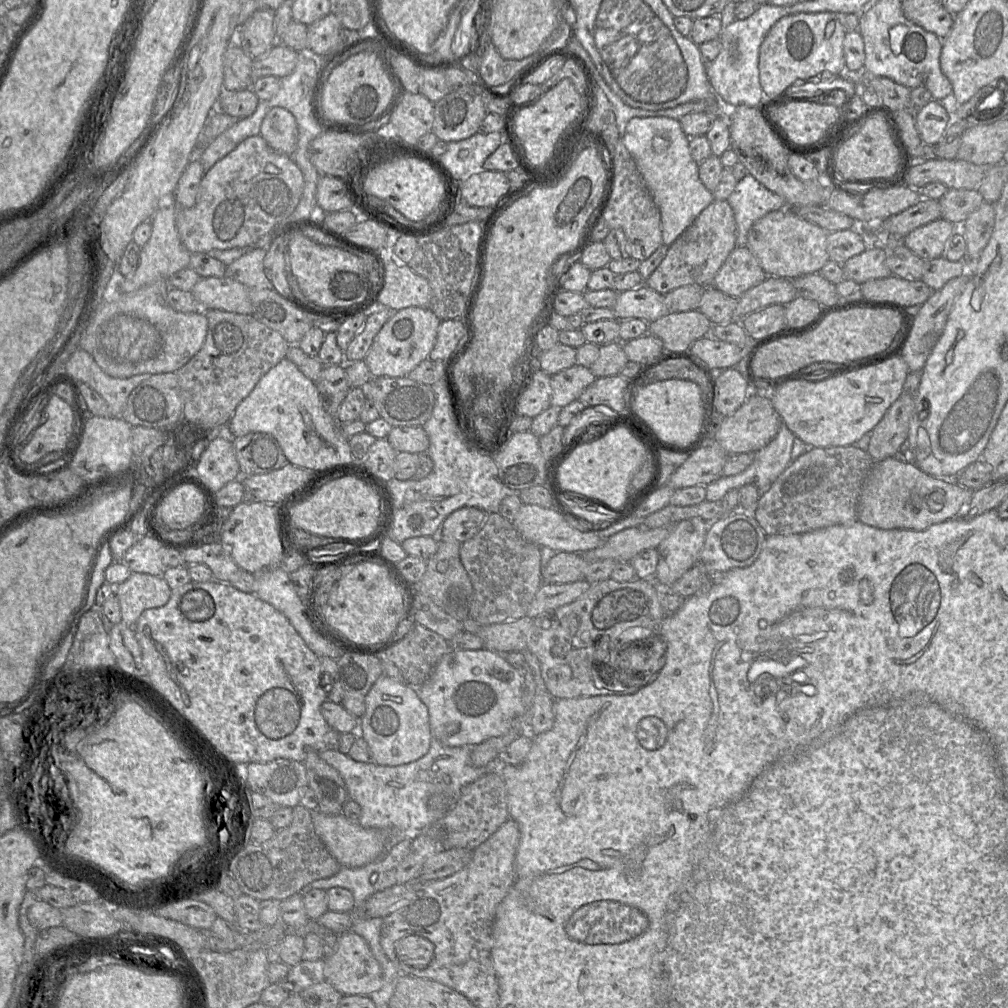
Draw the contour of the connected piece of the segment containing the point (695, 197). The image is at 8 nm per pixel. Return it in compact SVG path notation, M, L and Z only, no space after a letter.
M634 117L622 126L622 142L633 157L653 200L661 214L662 243L670 246L693 223L696 217L714 201L714 196L701 182L699 164L690 154L688 137L678 119L669 117Z

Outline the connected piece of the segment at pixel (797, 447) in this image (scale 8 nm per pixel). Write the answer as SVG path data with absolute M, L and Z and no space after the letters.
M781 423L777 435L765 447L754 453L753 462L747 469L734 476L722 476L705 487L706 500L711 502L720 501L729 490L739 489L747 484L755 485L761 497L770 489L788 465L807 451L808 448L784 423Z

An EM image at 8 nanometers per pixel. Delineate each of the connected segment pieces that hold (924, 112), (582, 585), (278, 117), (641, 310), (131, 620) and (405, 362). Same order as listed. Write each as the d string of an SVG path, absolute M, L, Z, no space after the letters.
M933 99L915 112L915 122L922 142L936 145L952 120L942 103Z
M585 580L564 584L543 583L530 603L526 616L536 618L569 604L579 598L590 586L591 584Z
M274 107L265 115L260 135L268 146L288 156L296 150L298 127L295 117L283 107Z
M645 284L619 292L613 310L617 320L642 319L647 323L669 312L664 302L664 295Z
M132 573L125 582L115 586L115 594L119 600L122 622L134 629L145 610L166 605L171 589L162 576Z
M410 306L398 310L374 337L364 361L372 377L406 377L428 358L437 337L441 320L427 307Z

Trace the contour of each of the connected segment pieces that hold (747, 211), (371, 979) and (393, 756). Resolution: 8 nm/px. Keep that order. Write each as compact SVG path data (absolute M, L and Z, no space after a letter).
M750 173L738 181L727 202L736 222L736 247L746 246L749 230L757 220L769 212L787 207L781 196L768 190Z
M353 931L338 935L337 950L324 957L325 981L344 995L369 995L383 986L383 972L380 963L374 957L368 943Z
M383 674L366 694L365 707L366 711L359 719L358 733L366 741L374 763L398 766L427 754L432 739L429 713L415 688Z

